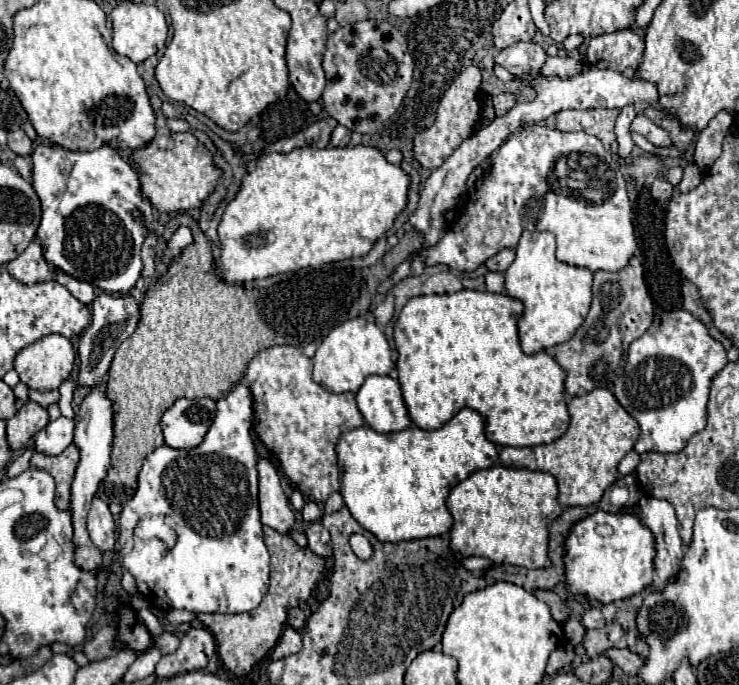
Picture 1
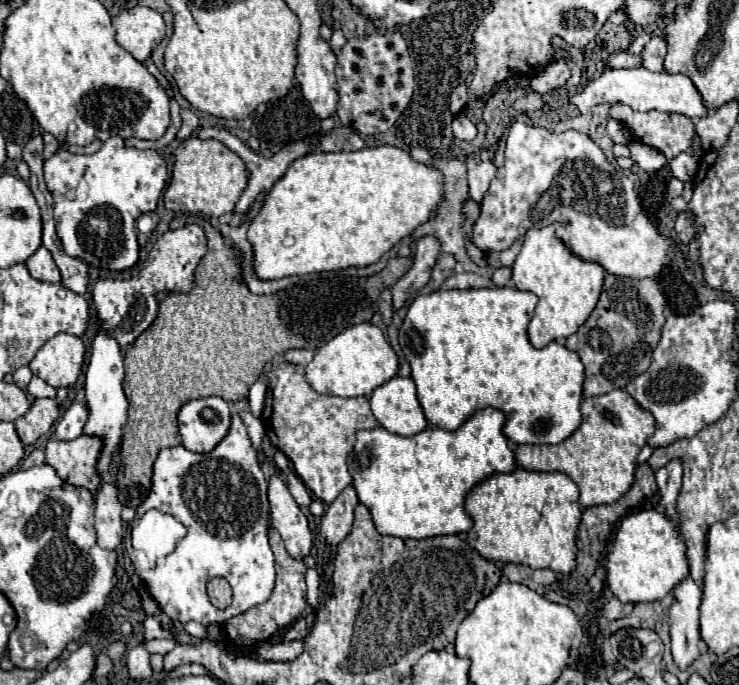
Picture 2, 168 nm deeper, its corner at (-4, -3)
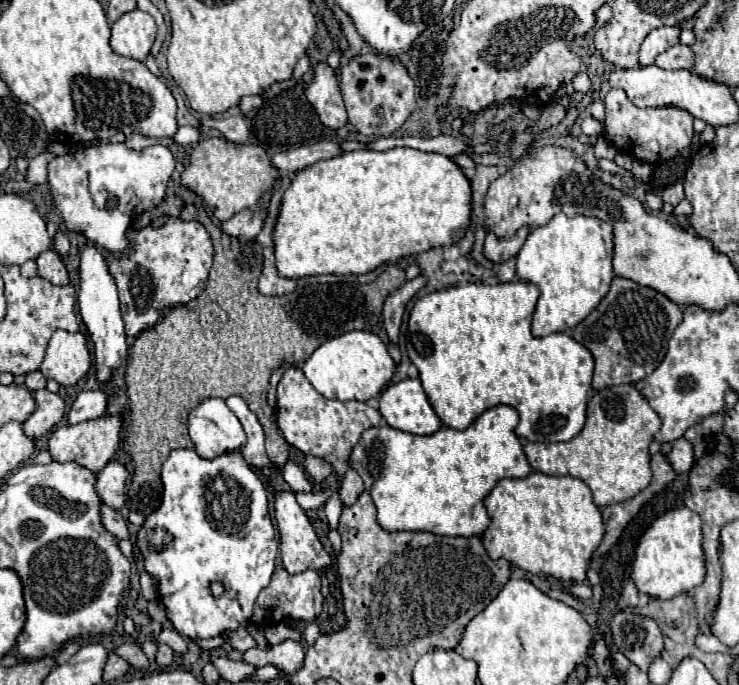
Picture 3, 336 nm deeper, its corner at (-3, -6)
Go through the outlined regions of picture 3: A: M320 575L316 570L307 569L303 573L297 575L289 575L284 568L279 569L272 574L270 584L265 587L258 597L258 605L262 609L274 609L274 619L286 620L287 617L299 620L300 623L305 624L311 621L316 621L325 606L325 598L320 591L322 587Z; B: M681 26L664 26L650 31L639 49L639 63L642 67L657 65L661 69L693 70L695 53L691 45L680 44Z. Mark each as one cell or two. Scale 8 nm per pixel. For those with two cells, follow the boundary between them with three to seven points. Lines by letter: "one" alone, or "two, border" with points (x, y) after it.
A: one
B: two, border (679, 44), (674, 44), (664, 50), (655, 59), (655, 64)

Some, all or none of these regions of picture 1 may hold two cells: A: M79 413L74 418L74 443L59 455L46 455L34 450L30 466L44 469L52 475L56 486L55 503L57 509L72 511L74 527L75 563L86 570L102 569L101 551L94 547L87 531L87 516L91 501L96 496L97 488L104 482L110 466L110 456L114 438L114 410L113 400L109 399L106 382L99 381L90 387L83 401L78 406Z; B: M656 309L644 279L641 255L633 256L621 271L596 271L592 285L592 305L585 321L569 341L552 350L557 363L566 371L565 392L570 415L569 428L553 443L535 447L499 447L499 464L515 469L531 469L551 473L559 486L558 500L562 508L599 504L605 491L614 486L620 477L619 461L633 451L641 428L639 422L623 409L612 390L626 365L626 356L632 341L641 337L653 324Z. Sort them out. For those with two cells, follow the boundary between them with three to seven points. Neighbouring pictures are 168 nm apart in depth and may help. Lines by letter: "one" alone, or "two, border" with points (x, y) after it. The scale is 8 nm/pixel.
A: two, border (74, 441), (79, 451), (79, 459), (70, 484), (70, 507)
B: two, border (611, 390), (596, 387), (584, 394), (569, 397)

